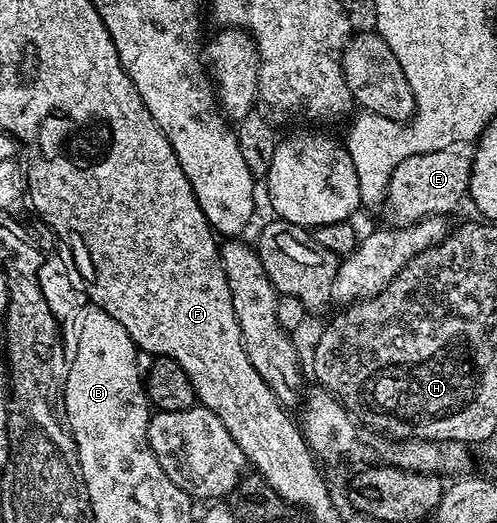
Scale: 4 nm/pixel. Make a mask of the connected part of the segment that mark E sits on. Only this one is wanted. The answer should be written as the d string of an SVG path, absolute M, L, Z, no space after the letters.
M457 142L443 151L411 155L399 162L386 188L385 206L388 206L391 222L396 227L408 227L425 217L450 215L469 191L473 150L472 143Z

